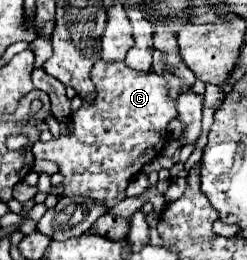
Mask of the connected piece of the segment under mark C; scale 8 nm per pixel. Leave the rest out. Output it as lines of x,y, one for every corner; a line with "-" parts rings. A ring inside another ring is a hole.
98,59
98,61
94,63
94,67
92,67
90,77
92,77
92,83
94,83
94,87
96,87
96,97
90,99
90,101
84,101
82,107
72,113
72,117
70,117
72,131
66,133
66,135
54,137
54,139
48,141
48,143
36,143
36,145
32,147
32,151
34,151
34,157
36,157
36,159
48,159
48,161
58,163
60,173
62,173
62,177
64,177
64,181
62,181
62,189
64,189
62,197
88,197
88,199
92,199
92,201
96,201
96,203
100,203
100,205
114,207
116,203
120,203
120,201
126,197
126,195
124,195
126,185
142,171
142,167
144,167
146,163
154,161
154,159
162,153
162,149
164,149
164,145
166,145
166,139
168,139
168,123
178,117
178,109
176,109
176,99
170,99
170,95
168,95
168,81
166,81
166,77
164,77
164,75
158,75
158,73
154,73
154,71
134,71
134,69
130,69
124,61
102,61
102,59

